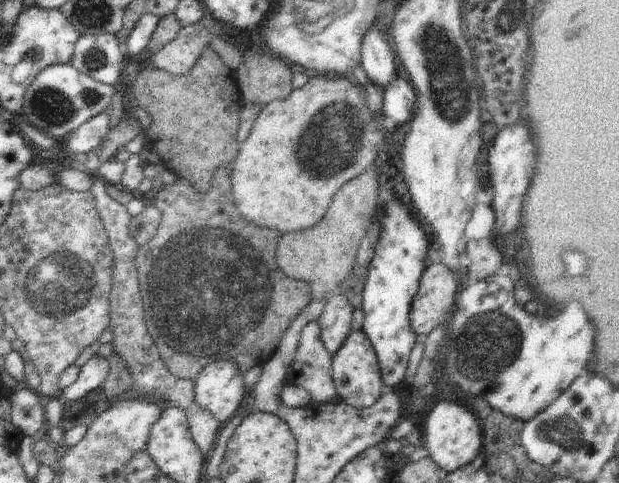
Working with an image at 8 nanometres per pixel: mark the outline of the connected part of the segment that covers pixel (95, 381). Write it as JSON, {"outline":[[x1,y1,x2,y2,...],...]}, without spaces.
{"outline":[[95,354,80,367,80,372,75,383,62,389,63,401,79,401,88,393,97,389,105,381,109,371,108,359,103,359]]}

